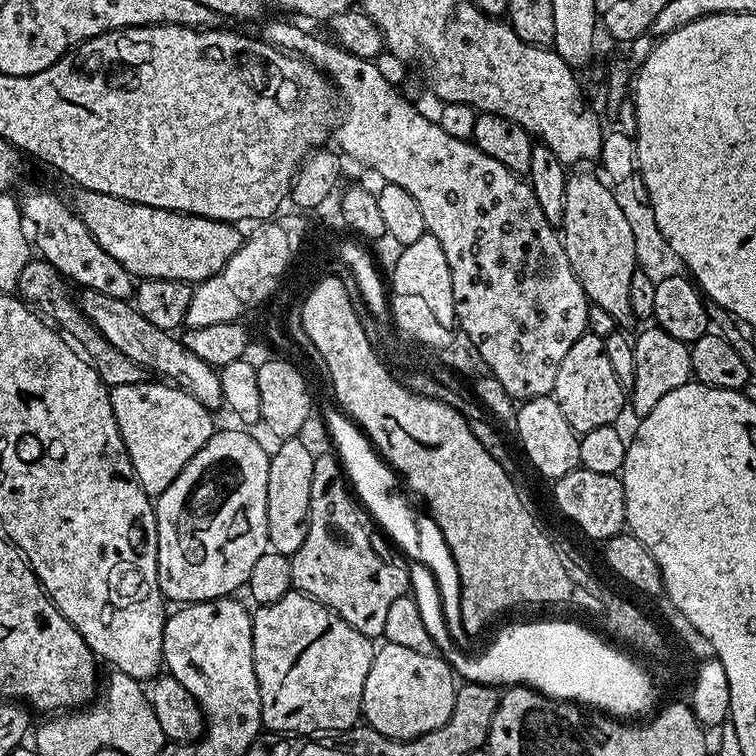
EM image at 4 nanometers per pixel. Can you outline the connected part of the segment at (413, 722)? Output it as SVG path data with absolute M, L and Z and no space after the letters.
M387 642L381 645L376 648L376 657L370 666L370 674L366 674L366 686L362 686L362 716L368 727L395 740L413 740L415 736L421 736L430 730L438 730L438 726L445 724L454 710L458 680L452 667L439 654L418 654L409 648Z

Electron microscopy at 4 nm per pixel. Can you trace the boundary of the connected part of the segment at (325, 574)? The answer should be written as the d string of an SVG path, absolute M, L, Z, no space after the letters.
M329 452L319 453L314 462L314 478L310 478L310 510L306 542L302 542L302 546L298 546L298 550L290 558L292 586L295 591L305 592L318 602L322 602L330 611L337 612L343 620L350 622L350 626L354 626L354 630L366 634L369 638L380 638L384 634L390 602L402 598L409 591L410 572L407 567L395 568L390 561L383 560L376 553L376 548L372 545L367 530L364 529L365 513L362 511L362 505L346 479L340 457Z

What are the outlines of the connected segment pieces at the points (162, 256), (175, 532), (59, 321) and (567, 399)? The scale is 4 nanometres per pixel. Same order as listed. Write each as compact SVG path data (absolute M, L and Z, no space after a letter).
M80 188L70 204L76 217L90 230L90 234L128 272L136 278L170 278L187 280L195 286L218 274L240 248L242 232L235 223L211 220L205 216L189 216L172 212L169 208L151 208L133 204L110 194Z
M224 428L213 431L212 437L186 462L184 469L162 490L160 496L155 497L154 507L156 510L156 537L158 538L158 558L156 559L156 569L158 570L158 582L160 583L160 593L163 594L165 601L173 605L183 606L185 604L201 604L204 600L222 600L236 594L236 591L243 589L250 578L250 569L262 558L264 552L269 551L268 527L266 526L266 490L268 489L268 462L270 459L269 449L264 449L254 437L251 431L236 428Z
M33 258L26 262L16 287L16 292L22 297L24 303L59 334L62 342L66 342L66 346L70 346L70 350L74 350L74 354L78 354L78 358L86 362L86 366L95 370L98 378L102 378L102 382L107 384L109 389L145 383L146 370L138 366L138 362L130 362L130 358L126 358L122 350L110 346L110 342L102 338L100 331L80 309L79 303L74 299L74 292L72 296L71 290L73 291L69 281L65 280L60 271L50 266L50 262L46 262L43 258Z
M590 330L566 350L566 358L556 371L554 395L558 406L562 406L562 415L576 433L583 434L597 426L616 424L620 411L626 408L626 389L614 378L614 369L610 367L610 358L606 358L604 337L596 336Z

